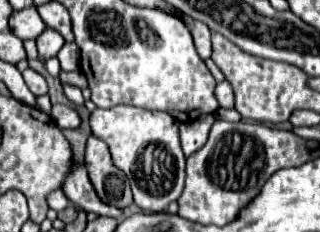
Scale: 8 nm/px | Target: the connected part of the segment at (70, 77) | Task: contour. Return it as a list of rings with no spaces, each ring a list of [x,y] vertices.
[[[61,70],[59,78],[62,83],[67,83],[67,84],[76,86],[81,90],[88,87],[87,78],[80,70],[74,71],[74,72],[65,72]]]

